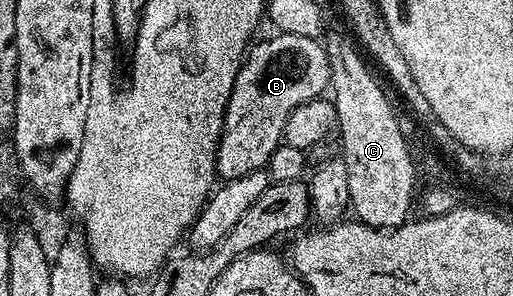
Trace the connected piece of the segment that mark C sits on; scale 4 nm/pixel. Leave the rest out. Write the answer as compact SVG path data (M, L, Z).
M345 31L334 32L324 40L326 56L330 59L330 75L332 77L332 101L338 112L337 131L342 132L341 155L346 161L348 170L348 194L350 195L350 208L355 212L361 223L379 230L393 230L407 223L410 207L415 207L413 160L409 154L407 133L402 133L402 124L390 105L384 89L378 85L376 77L370 73L371 65L364 59L363 53L356 47L355 41Z

